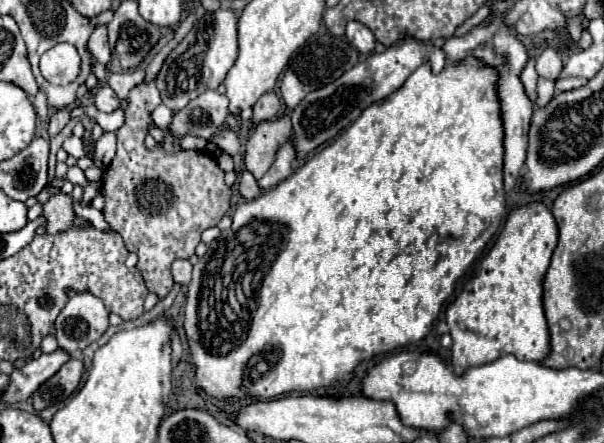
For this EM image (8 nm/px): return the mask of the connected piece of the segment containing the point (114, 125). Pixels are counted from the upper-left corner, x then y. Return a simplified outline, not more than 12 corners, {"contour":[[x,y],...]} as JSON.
{"contour":[[95,105],[75,107],[71,118],[83,113],[93,118],[104,130],[113,132],[124,123],[124,111],[100,112]]}

